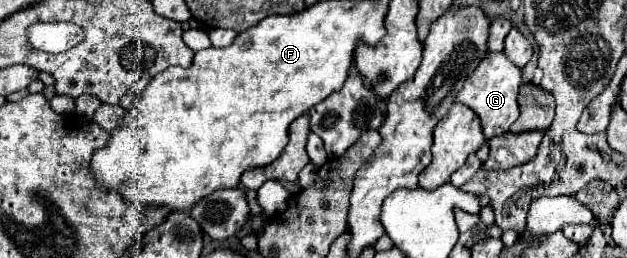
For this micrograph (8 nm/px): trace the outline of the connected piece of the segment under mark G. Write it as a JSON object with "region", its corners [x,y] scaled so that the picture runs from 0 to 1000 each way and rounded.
{"region":[[[783,205],[777,213],[761,275],[754,275],[745,306],[738,345],[729,368],[729,391],[745,407],[758,430],[758,446],[767,461],[767,508],[774,539],[786,539],[805,508],[825,469],[828,453],[828,399],[825,399],[825,353],[831,337],[831,267],[821,260],[802,205]]]}

